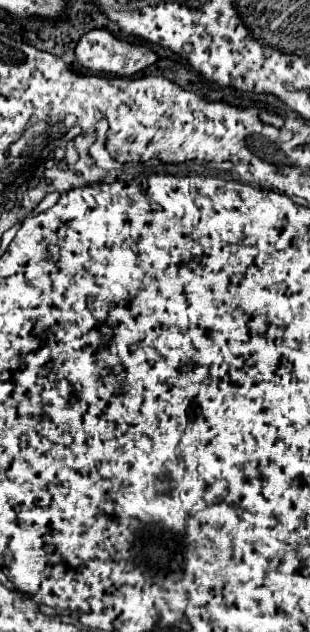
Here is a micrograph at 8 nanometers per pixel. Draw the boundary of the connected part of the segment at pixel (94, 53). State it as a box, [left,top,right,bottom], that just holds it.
[75,28,157,76]

